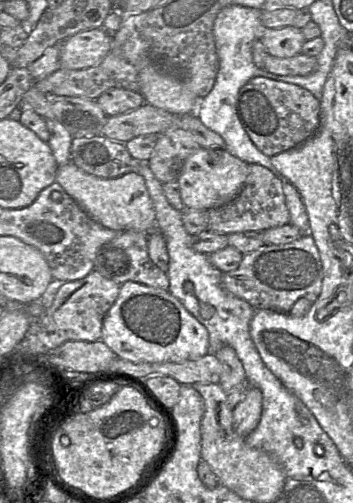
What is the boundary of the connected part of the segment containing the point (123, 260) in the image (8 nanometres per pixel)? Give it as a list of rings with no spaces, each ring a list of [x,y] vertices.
[[[135,230],[120,232],[114,239],[100,247],[96,255],[94,270],[120,285],[127,281],[133,281],[168,290],[170,282],[167,273],[157,267],[149,257],[148,236],[147,233]]]

